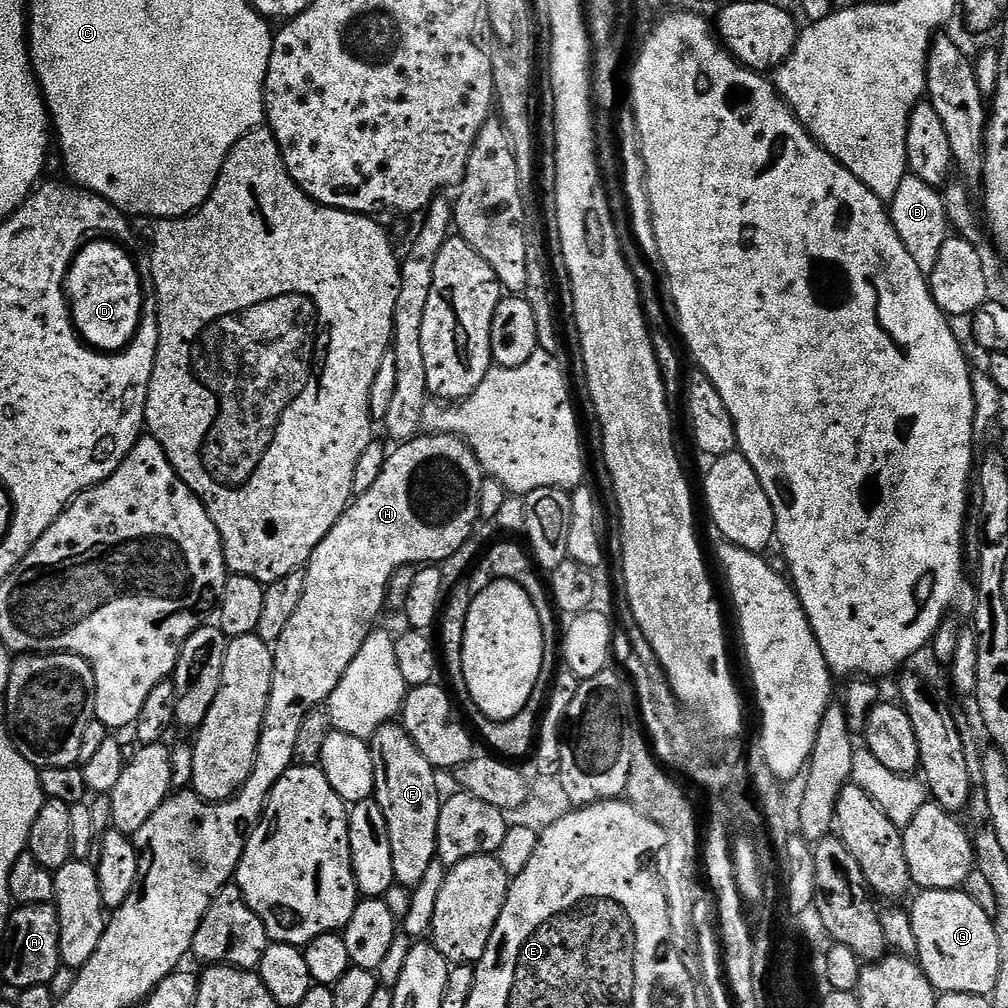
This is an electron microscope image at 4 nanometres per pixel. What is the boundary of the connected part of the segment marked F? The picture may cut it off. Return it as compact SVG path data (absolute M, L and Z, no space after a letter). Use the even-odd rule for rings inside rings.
M384 723L369 741L375 766L374 799L390 831L394 874L401 887L414 888L436 860L438 814L441 800L436 792L436 769L410 739L403 725Z

